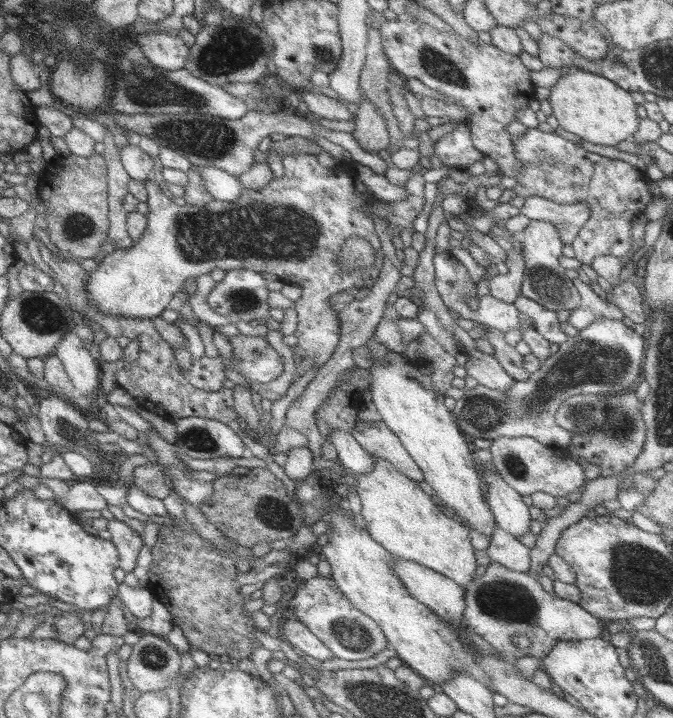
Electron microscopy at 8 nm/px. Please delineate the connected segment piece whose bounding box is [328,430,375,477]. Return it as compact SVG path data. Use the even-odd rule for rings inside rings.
M333 430L330 441L337 450L338 462L348 468L352 477L373 471L375 460L364 450L351 432Z

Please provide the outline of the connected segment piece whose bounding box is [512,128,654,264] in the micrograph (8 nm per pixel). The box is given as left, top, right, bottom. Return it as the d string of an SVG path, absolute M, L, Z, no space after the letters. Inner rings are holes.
M527 128L522 137L513 138L513 145L516 158L519 160L519 172L514 177L517 186L512 190L518 197L526 200L532 196L540 196L562 205L576 203L590 206L591 215L571 244L576 260L580 260L582 264L590 264L596 256L622 257L628 254L632 244L630 236L632 219L643 213L648 202L654 200L654 196L648 190L650 179L644 171L636 169L628 162L586 151L582 145L572 143L556 133L541 132L538 128Z

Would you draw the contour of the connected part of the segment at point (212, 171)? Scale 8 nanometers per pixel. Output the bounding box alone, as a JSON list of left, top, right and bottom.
[201,167,245,202]

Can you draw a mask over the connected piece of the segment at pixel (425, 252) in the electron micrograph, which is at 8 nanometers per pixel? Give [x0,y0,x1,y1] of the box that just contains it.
[412,190,513,392]

